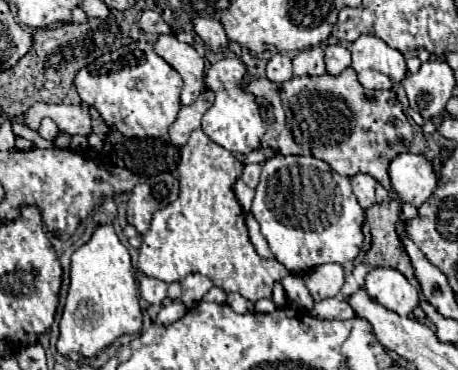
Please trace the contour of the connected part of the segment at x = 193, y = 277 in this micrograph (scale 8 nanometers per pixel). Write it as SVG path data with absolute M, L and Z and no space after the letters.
M189 274L187 278L181 280L181 288L183 288L181 300L183 300L183 304L187 308L195 306L211 286L213 286L213 282L209 278L205 278L201 274Z

